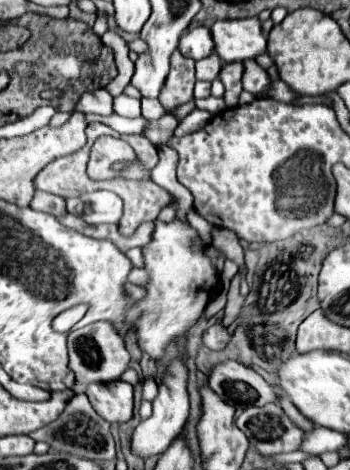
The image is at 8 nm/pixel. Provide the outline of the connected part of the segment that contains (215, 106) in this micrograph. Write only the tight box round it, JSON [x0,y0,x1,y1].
[196,96,226,114]

